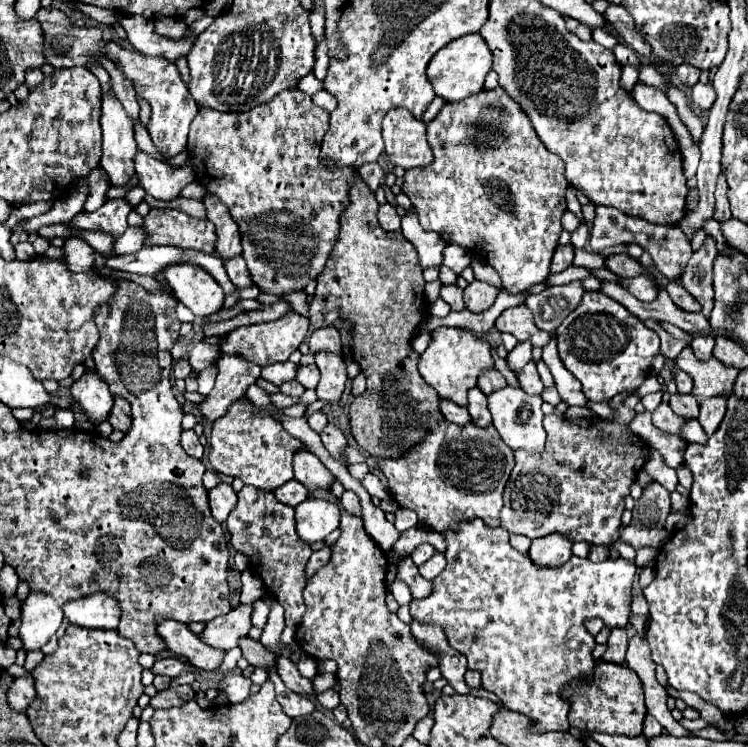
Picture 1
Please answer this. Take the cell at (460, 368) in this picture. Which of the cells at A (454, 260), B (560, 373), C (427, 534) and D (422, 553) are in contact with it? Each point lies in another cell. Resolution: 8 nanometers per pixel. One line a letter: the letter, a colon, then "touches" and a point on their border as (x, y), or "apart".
A: apart
B: apart
C: apart
D: apart

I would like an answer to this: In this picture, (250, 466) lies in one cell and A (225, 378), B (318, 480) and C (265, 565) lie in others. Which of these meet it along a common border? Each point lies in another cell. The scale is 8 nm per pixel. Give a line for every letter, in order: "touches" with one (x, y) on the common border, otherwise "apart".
A: touches (228, 408)
B: touches (292, 458)
C: touches (258, 488)

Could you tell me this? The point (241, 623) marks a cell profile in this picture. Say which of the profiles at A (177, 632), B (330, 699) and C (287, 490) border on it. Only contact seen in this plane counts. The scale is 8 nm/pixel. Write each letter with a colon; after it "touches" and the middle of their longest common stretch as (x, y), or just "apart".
A: touches (210, 644)
B: apart
C: apart

